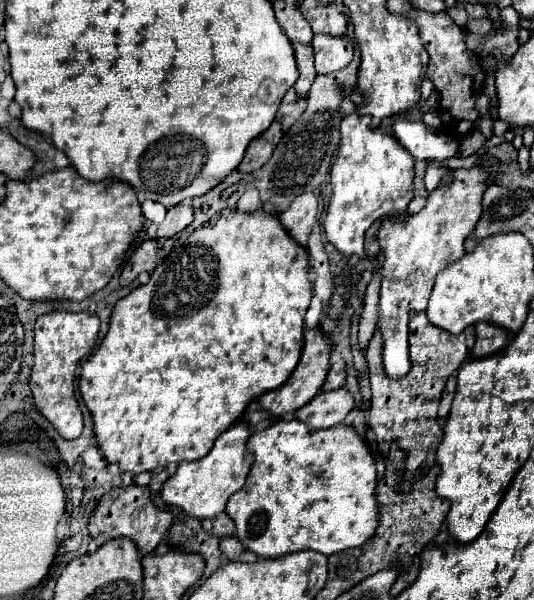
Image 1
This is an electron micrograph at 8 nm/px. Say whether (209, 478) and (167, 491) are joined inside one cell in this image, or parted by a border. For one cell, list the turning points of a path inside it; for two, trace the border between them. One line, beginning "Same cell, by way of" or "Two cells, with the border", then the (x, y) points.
Same cell, by way of (190, 497), (174, 499)

